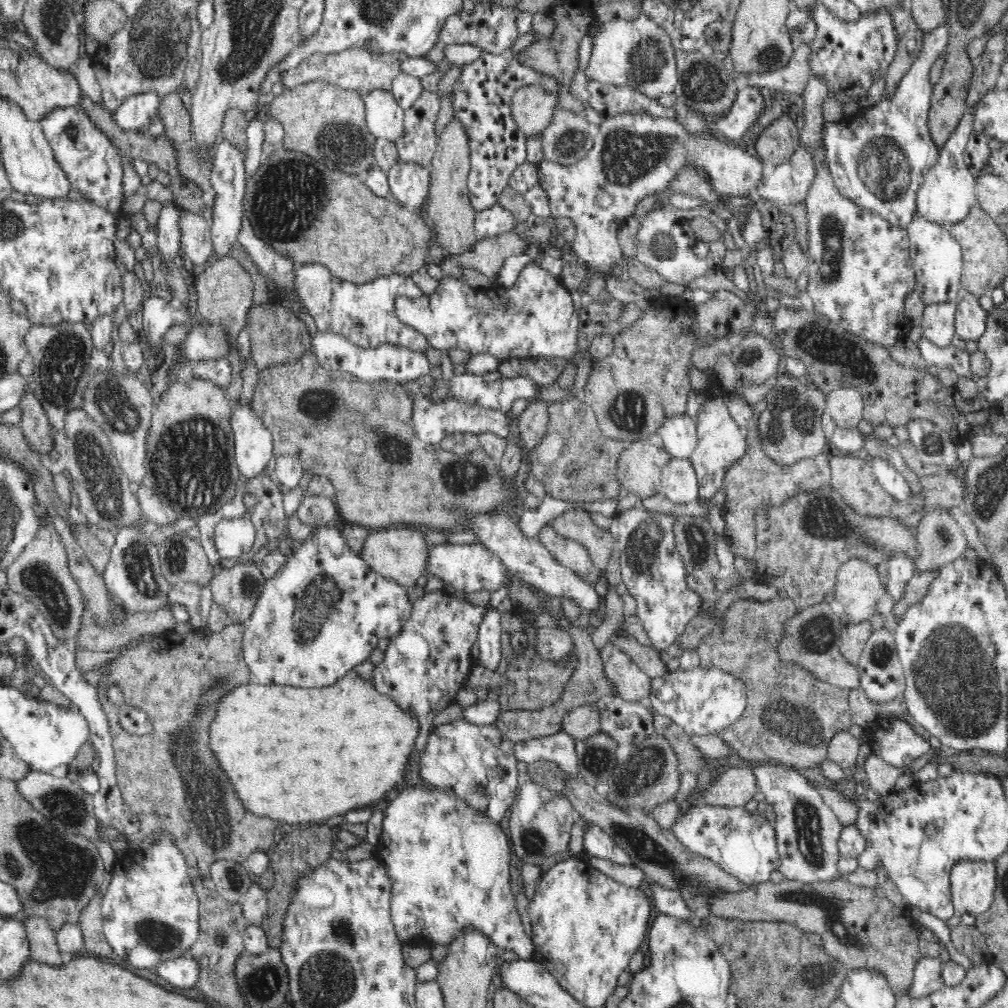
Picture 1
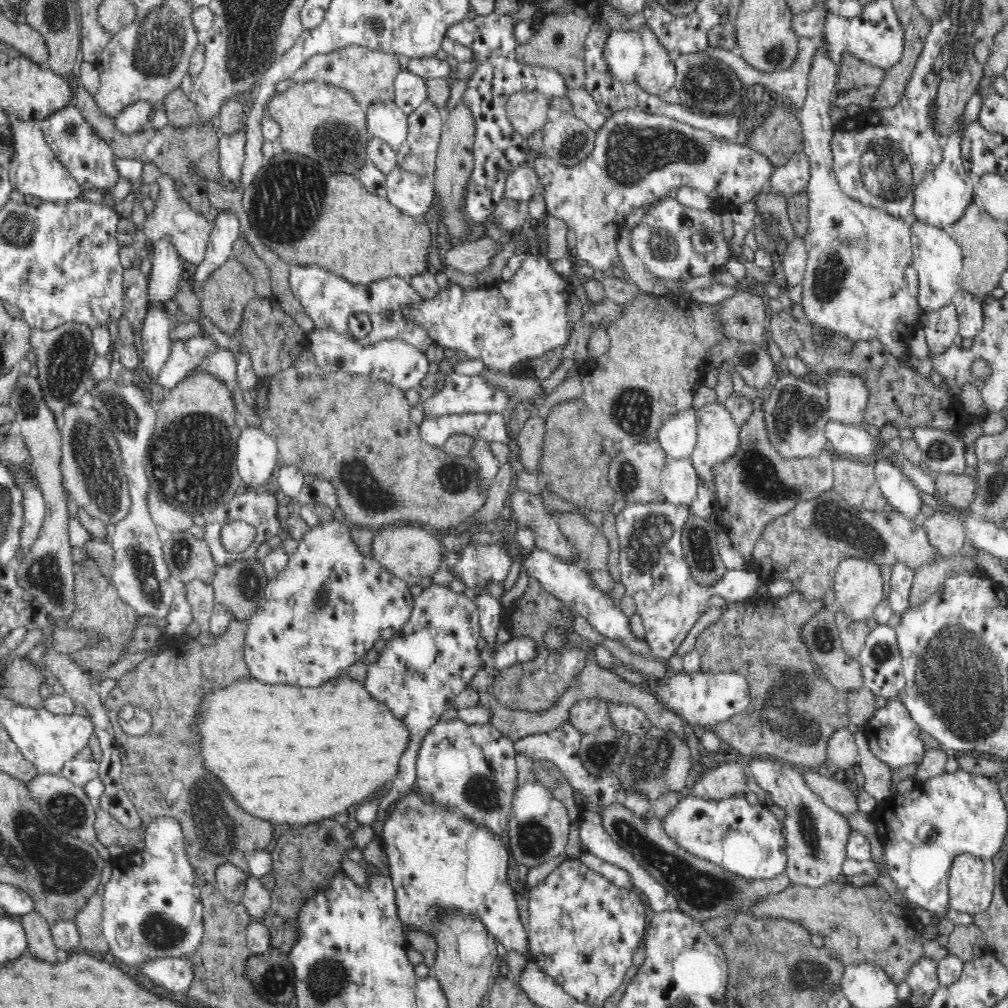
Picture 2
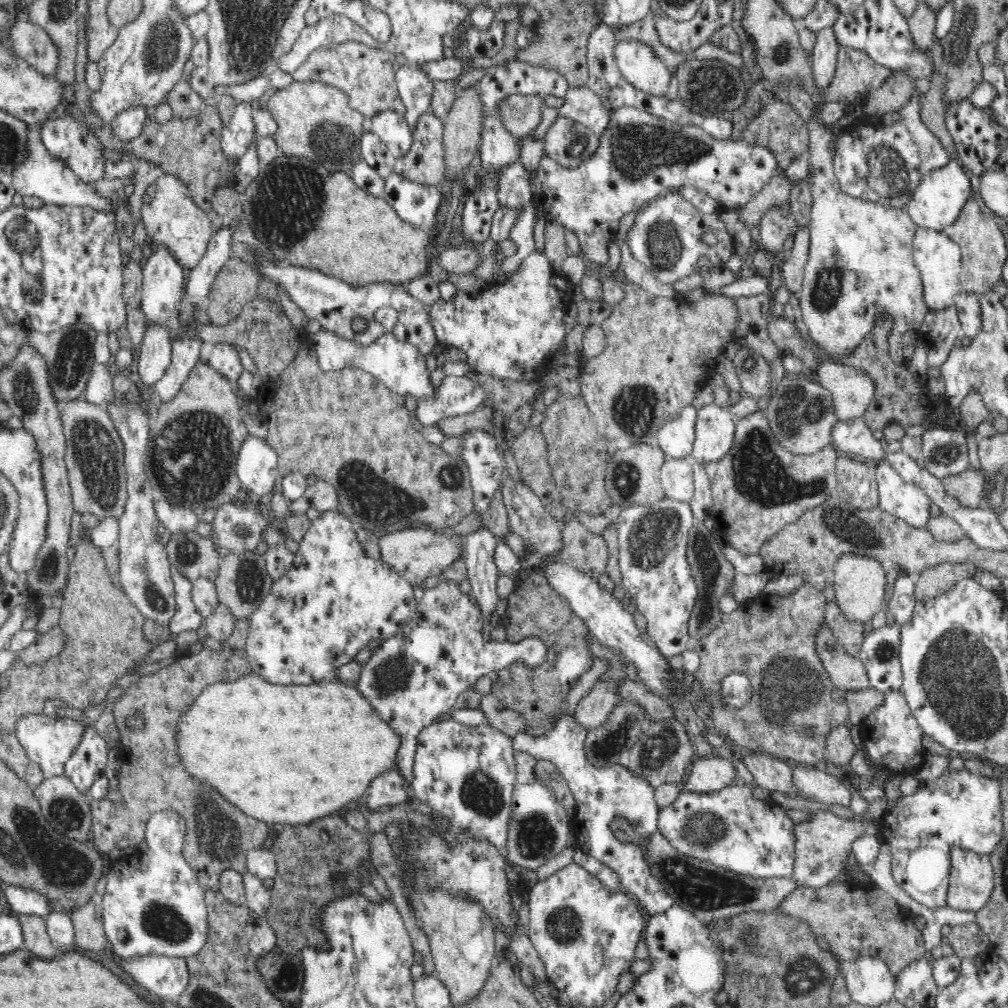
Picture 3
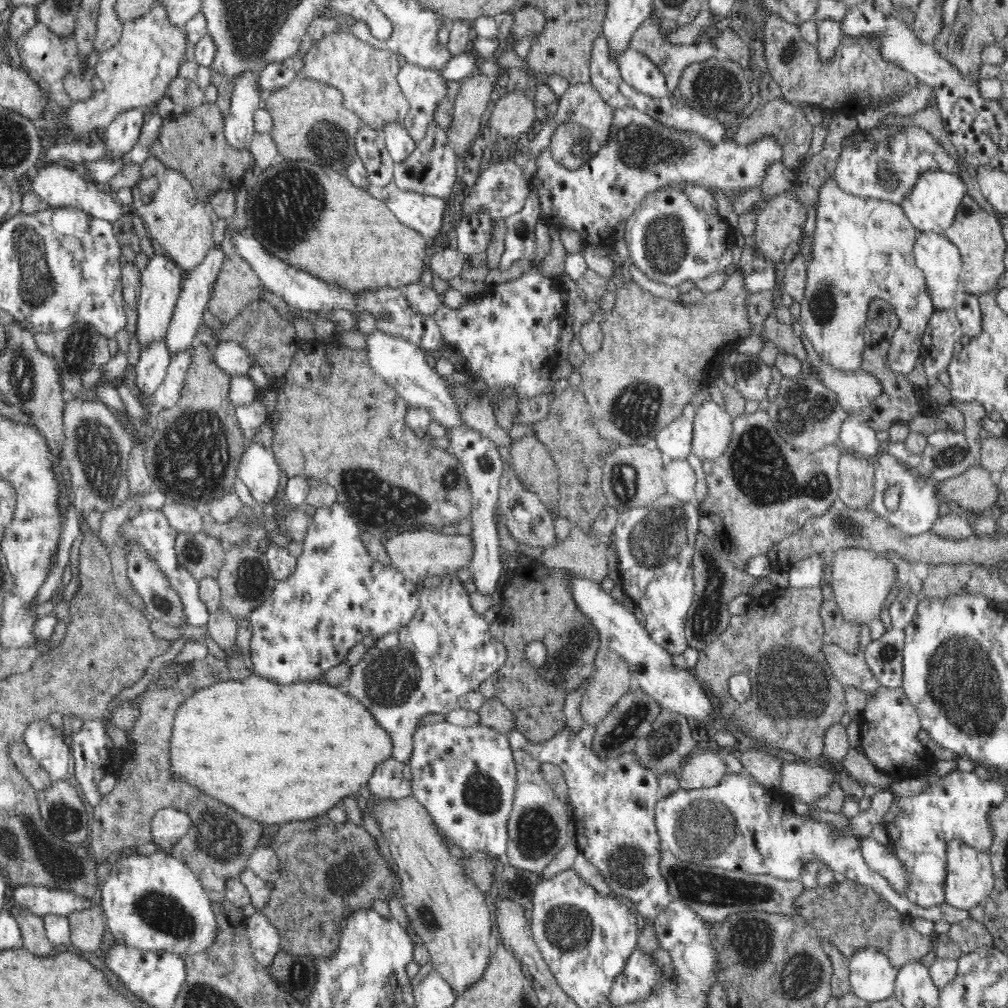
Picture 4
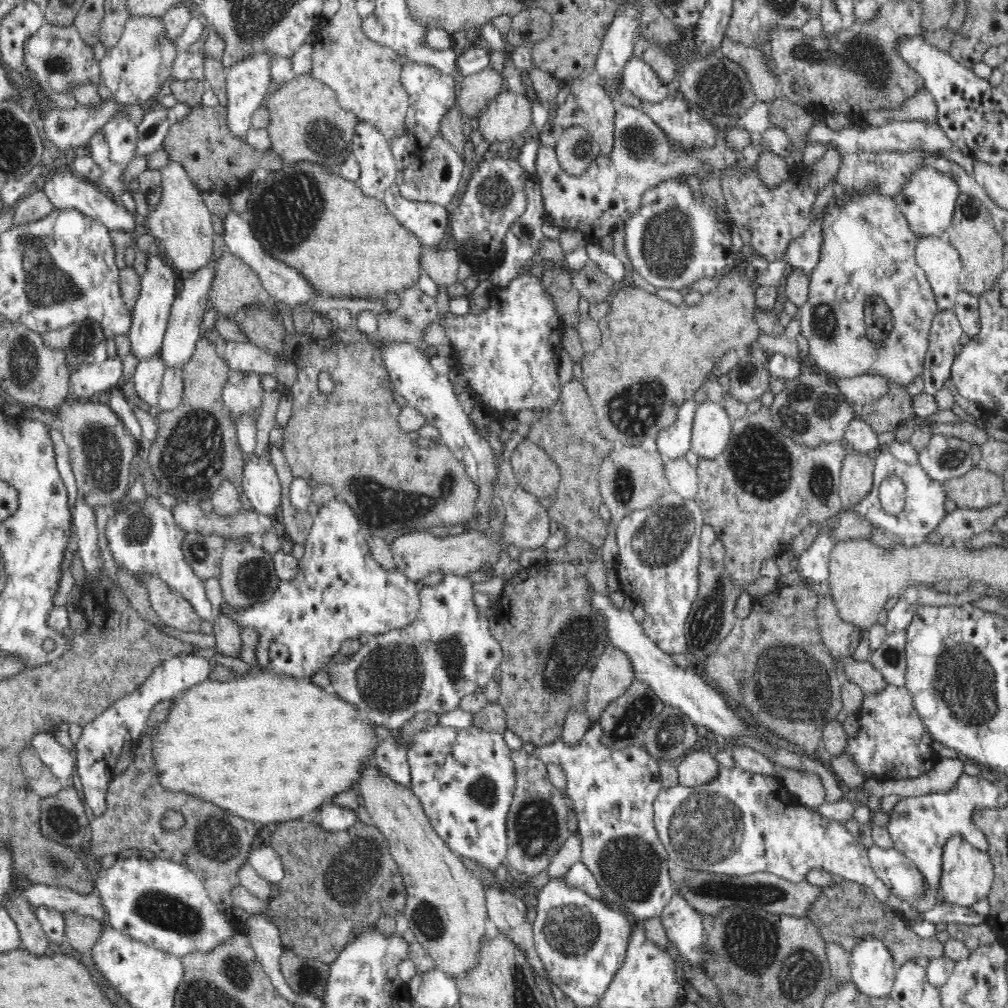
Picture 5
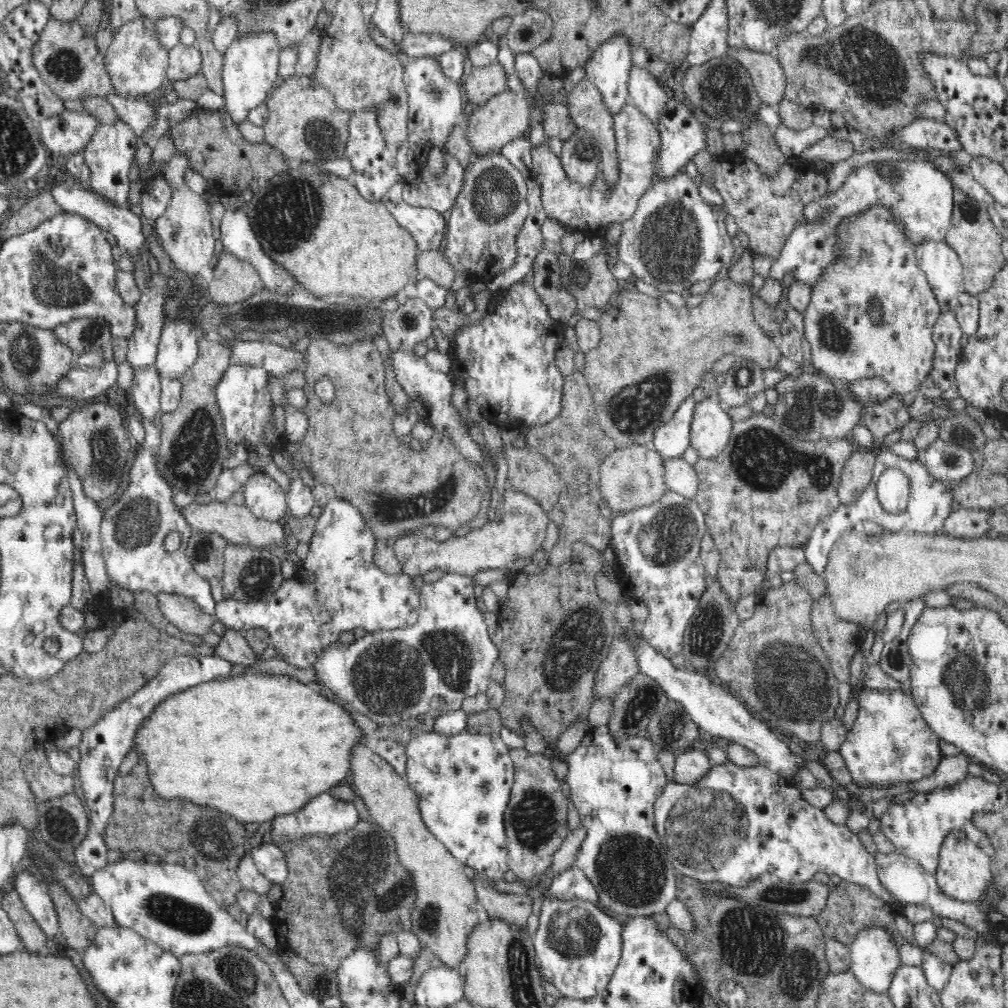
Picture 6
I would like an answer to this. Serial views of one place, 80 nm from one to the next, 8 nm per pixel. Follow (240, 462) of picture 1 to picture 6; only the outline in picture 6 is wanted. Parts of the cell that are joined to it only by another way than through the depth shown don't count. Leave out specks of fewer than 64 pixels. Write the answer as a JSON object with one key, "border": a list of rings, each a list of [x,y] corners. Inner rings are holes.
{"border":[[[262,469],[254,473],[246,482],[245,505],[254,516],[270,522],[284,523],[287,519],[287,494]]]}

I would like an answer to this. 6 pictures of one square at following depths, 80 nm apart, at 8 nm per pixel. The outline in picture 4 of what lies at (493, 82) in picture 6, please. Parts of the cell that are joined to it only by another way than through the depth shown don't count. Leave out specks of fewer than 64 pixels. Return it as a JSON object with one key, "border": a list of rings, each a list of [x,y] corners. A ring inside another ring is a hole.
{"border":[[[476,72],[460,82],[453,110],[453,121],[447,130],[448,140],[456,155],[466,157],[488,110],[493,78]]]}

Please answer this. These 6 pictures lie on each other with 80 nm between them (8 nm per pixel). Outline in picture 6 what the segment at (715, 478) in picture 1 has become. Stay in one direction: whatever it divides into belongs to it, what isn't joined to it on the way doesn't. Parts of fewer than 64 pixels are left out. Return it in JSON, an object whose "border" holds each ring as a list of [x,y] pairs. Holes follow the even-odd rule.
{"border":[[[707,398],[696,404],[689,433],[689,444],[694,447],[699,458],[707,458],[709,460],[717,457],[728,446],[732,430],[733,421],[726,410],[716,399]]]}

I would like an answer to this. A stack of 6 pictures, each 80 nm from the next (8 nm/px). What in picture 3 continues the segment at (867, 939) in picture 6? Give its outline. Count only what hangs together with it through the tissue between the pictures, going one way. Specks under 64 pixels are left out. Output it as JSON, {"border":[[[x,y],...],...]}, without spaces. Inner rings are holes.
{"border":[[[864,954],[846,962],[844,974],[847,992],[858,1004],[874,1007],[894,999],[895,977],[881,957]]]}

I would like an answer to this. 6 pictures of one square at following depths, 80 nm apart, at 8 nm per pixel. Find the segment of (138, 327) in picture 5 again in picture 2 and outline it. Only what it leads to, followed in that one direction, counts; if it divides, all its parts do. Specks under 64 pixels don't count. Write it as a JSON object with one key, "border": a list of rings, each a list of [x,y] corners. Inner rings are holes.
{"border":[[[163,236],[150,243],[151,267],[146,274],[146,303],[148,309],[151,303],[160,303],[174,300],[180,290],[182,265],[180,256],[174,249],[174,243],[168,236]]]}

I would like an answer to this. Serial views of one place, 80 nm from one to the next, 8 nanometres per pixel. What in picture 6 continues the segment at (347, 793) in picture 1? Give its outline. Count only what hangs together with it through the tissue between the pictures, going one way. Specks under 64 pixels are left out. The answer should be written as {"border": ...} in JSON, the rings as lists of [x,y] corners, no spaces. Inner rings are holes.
{"border":[[[248,670],[247,672],[236,672],[230,676],[224,676],[222,679],[198,684],[198,686],[166,696],[142,720],[142,724],[134,732],[132,747],[137,758],[145,762],[150,785],[157,791],[158,797],[167,800],[170,800],[170,798],[186,798],[190,802],[198,802],[198,806],[210,806],[210,808],[222,810],[222,812],[226,812],[240,822],[258,824],[286,814],[296,813],[297,810],[304,808],[313,797],[326,793],[332,786],[336,786],[340,782],[344,783],[344,778],[350,772],[350,756],[352,756],[350,750],[356,748],[354,744],[360,744],[360,736],[364,735],[358,731],[358,727],[354,726],[352,718],[338,704],[334,704],[334,702],[320,695],[312,685],[302,684],[286,675],[256,674]]]}

